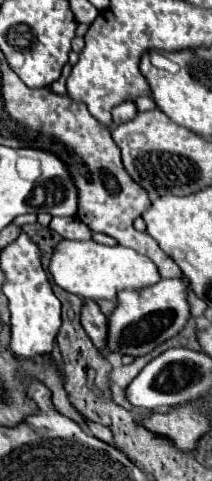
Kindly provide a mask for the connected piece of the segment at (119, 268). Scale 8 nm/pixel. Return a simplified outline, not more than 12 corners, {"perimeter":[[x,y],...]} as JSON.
{"perimeter":[[62,239],[56,285],[116,301],[160,279],[148,257],[122,245]]}

